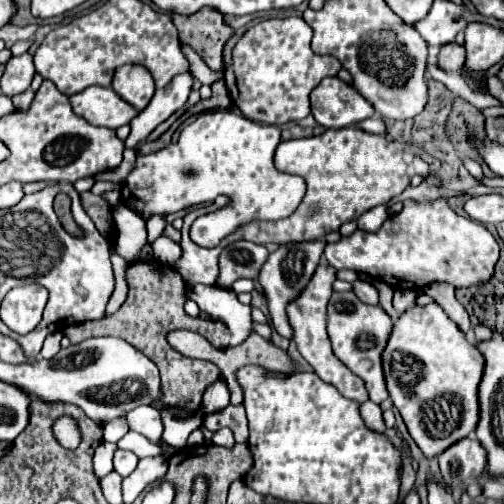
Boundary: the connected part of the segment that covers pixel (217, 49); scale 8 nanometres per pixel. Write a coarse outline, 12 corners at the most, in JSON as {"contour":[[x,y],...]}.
{"contour":[[213,8],[173,16],[181,42],[223,72],[223,48],[235,30]]}

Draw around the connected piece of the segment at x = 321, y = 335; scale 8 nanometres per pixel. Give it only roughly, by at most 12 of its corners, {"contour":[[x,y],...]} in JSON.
{"contour":[[317,266],[289,302],[293,342],[321,380],[367,400],[363,380],[331,350],[325,330],[335,270]]}

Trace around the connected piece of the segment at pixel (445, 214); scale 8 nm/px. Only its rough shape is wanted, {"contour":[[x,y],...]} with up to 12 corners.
{"contour":[[445,198],[327,244],[335,270],[393,288],[471,288],[499,244]]}

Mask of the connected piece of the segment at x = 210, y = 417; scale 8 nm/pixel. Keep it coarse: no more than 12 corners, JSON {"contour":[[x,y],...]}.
{"contour":[[243,404],[207,414],[203,428],[216,432],[229,427],[237,442],[249,437]]}

